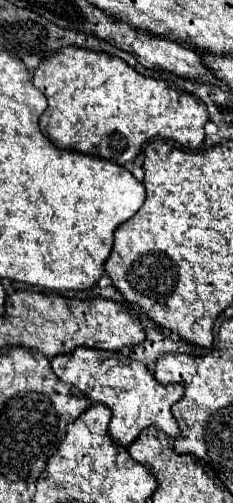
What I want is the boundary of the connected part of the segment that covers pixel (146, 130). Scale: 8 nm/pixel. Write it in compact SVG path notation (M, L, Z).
M73 45L63 47L61 51L49 55L39 63L39 67L33 73L33 85L43 91L49 103L49 107L39 117L39 127L57 147L91 153L95 157L101 155L101 159L107 159L119 165L133 161L139 155L141 145L153 137L173 139L187 149L203 147L203 139L205 139L203 125L209 121L205 103L201 103L199 99L193 99L193 95L189 93L169 87L165 79L153 79L137 73L119 57L111 57L101 51L81 49Z

